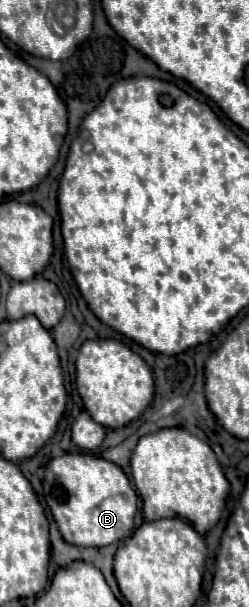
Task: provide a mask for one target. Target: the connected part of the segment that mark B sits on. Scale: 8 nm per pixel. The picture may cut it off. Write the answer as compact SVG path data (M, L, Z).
M63 454L45 466L45 502L65 542L75 546L107 546L131 534L137 494L127 476L113 462L91 454Z

